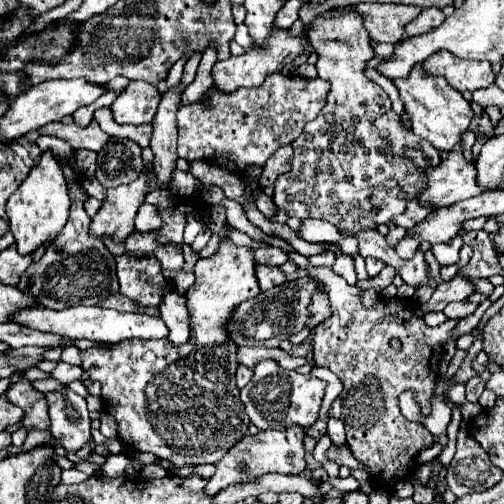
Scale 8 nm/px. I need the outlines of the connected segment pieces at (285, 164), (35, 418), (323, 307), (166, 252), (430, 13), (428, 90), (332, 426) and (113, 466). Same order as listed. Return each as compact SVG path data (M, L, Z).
M283 145L281 149L277 149L277 151L269 157L269 161L265 163L263 173L261 173L261 177L259 177L259 185L261 185L261 187L269 187L269 185L273 185L273 183L277 181L279 175L289 173L289 169L291 169L291 159L293 159L293 147L291 147L291 145Z
M19 381L15 385L11 385L5 391L7 399L21 407L25 411L25 417L21 419L21 427L23 429L49 429L49 405L42 392L33 389L33 387L25 387L25 381Z
M325 289L321 293L317 293L317 297L313 297L313 305L309 305L309 311L313 313L313 317L307 323L307 327L315 327L321 321L325 321L325 317L329 317L331 309L329 309L329 299L327 299L327 291Z
M165 245L165 249L157 249L157 259L163 263L163 269L183 269L183 251L181 245Z
M427 7L427 9L421 9L421 13L419 13L413 21L409 21L409 23L405 25L405 33L407 33L409 37L413 37L413 35L423 35L423 33L429 33L433 27L441 25L443 21L445 21L445 15L443 15L441 9L437 9L437 7Z
M417 63L413 65L409 77L395 79L393 85L399 91L399 97L403 101L405 113L411 119L411 129L415 135L427 139L439 151L451 151L461 141L461 133L469 129L473 113L469 101L465 101L457 89L449 87L445 77L425 73L423 63Z
M329 419L327 431L329 431L329 437L331 437L331 441L333 441L335 445L345 445L345 429L343 429L341 421Z
M111 454L102 467L102 475L109 478L122 477L124 470L132 464L132 460L124 454Z

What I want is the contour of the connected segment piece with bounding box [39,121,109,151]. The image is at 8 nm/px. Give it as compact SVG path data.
M91 121L89 127L79 127L77 123L73 125L63 125L63 123L47 123L45 127L39 129L39 135L49 135L49 137L59 137L65 139L73 149L91 149L99 151L105 141L109 141L109 135L101 131L97 121Z

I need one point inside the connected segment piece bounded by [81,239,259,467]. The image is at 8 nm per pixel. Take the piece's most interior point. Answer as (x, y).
(182, 404)

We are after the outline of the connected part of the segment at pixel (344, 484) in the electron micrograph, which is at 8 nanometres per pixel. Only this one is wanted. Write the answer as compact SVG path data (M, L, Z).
M352 476L346 478L330 478L329 483L332 485L334 489L344 492L352 491L359 488L358 481Z

